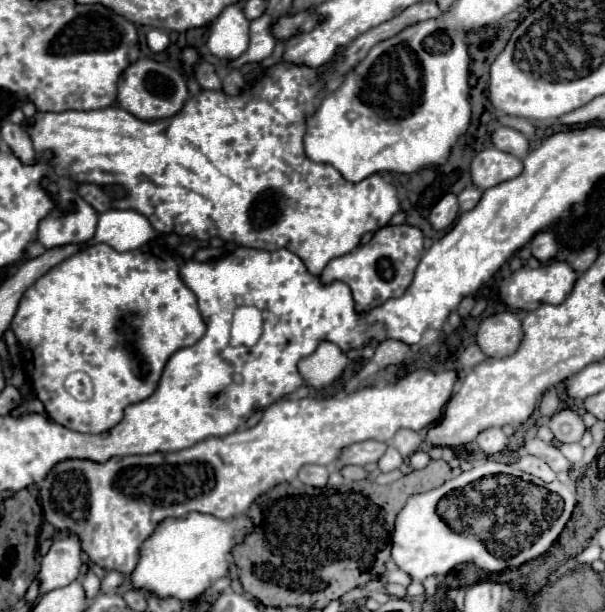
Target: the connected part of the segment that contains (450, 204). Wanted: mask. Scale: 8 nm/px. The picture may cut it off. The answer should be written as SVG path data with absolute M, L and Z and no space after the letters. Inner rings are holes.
M453 193L443 195L431 209L429 221L435 229L447 229L453 225L453 221L459 215L459 205L457 205L457 197Z

